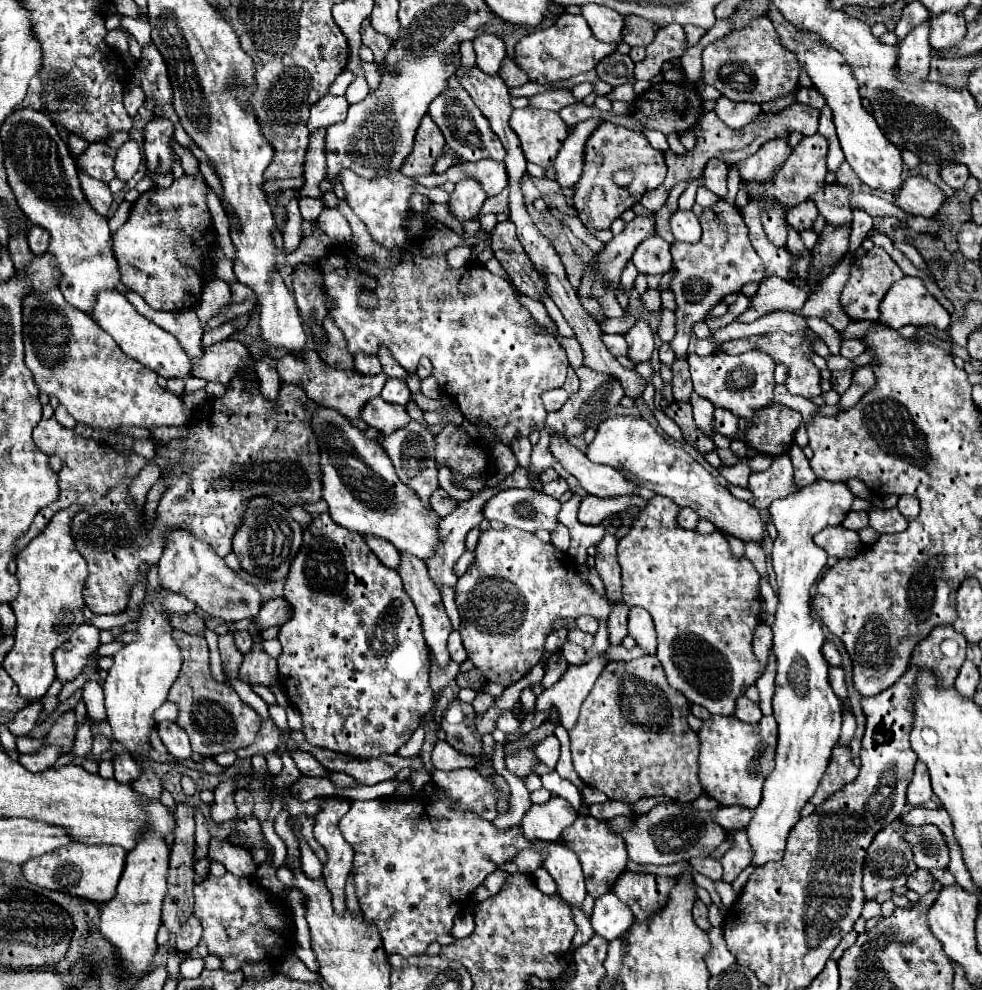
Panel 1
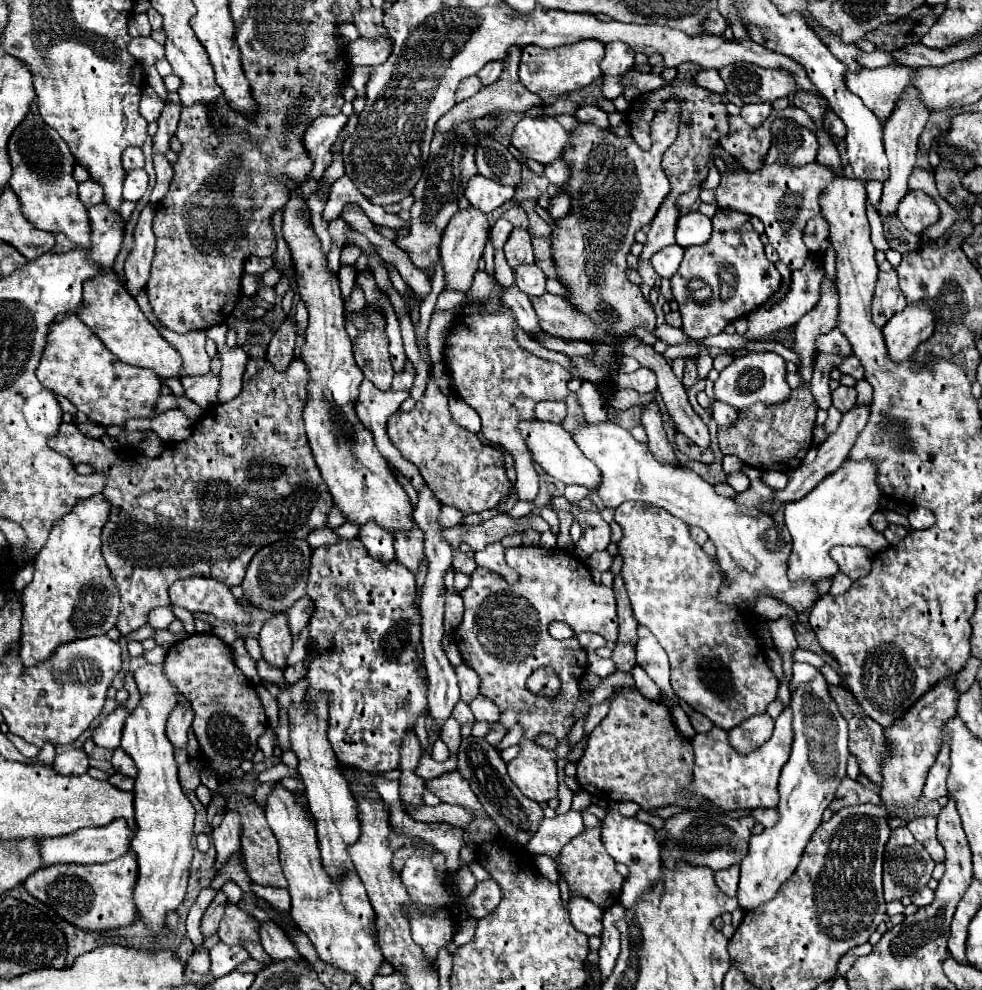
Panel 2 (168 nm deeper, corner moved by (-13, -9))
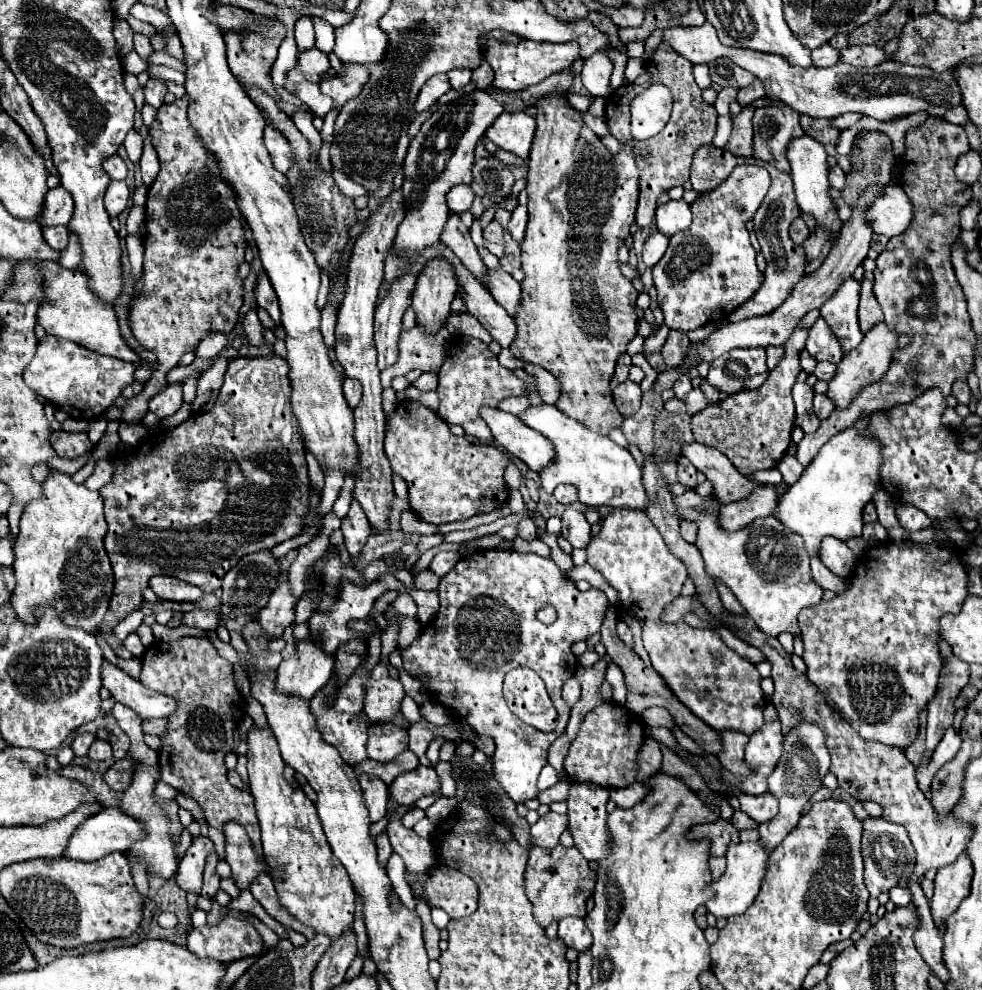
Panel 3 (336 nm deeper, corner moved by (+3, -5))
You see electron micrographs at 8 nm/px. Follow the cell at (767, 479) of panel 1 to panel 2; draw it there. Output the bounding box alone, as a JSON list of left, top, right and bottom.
[734,465,774,507]

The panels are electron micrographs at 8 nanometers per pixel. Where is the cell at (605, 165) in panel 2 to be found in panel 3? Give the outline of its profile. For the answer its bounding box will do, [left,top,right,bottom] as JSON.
[510,83,672,435]

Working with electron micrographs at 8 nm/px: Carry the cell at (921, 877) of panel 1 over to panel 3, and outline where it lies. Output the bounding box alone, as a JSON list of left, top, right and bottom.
[890,887,912,907]

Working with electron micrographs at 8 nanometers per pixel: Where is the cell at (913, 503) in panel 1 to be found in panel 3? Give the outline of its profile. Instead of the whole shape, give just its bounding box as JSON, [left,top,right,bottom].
[896,503,930,531]

